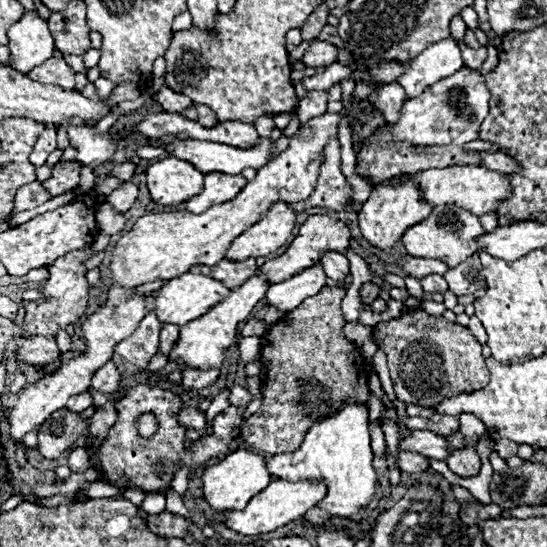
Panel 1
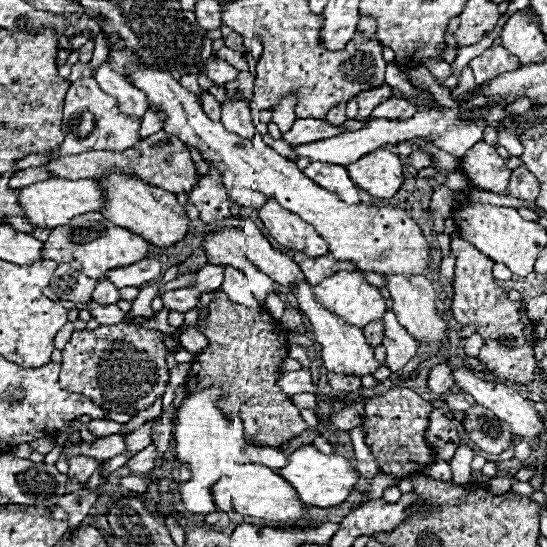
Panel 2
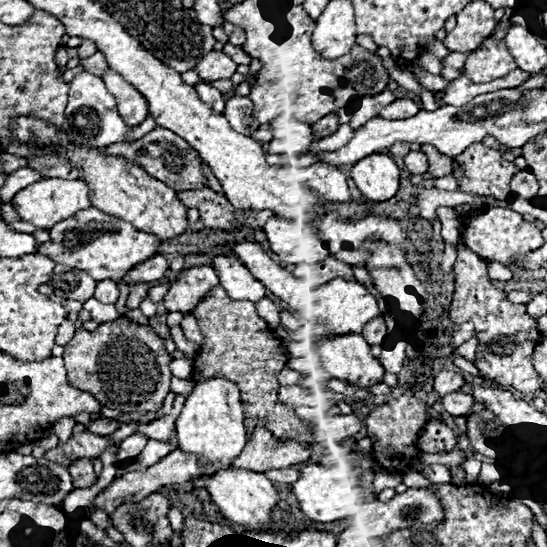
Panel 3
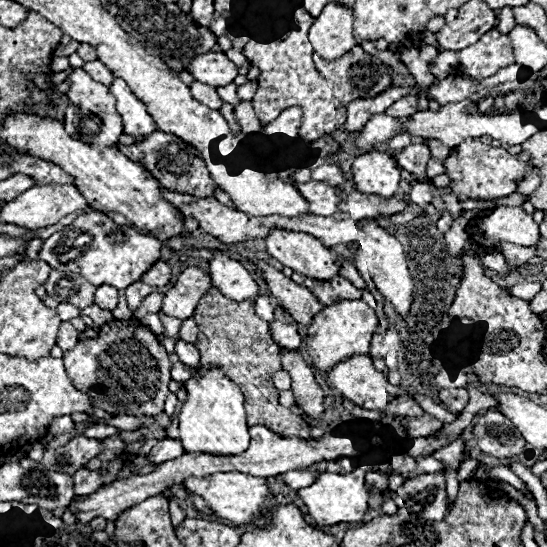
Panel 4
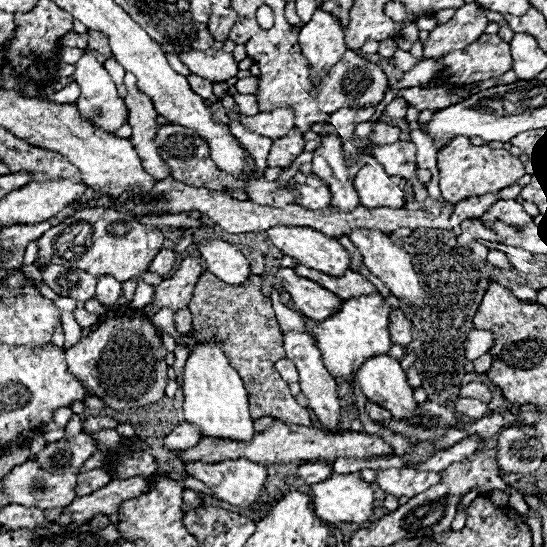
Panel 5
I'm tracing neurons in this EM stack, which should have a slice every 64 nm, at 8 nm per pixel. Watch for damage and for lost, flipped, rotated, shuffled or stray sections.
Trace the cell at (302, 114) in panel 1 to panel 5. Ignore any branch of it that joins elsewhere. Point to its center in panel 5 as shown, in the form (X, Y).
(247, 104)

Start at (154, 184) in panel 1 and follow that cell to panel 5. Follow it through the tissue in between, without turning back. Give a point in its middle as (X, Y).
(377, 187)

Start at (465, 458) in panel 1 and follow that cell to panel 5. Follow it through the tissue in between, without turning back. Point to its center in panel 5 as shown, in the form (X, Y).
(89, 481)

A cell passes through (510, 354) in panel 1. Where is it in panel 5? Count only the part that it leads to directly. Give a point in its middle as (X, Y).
(13, 313)

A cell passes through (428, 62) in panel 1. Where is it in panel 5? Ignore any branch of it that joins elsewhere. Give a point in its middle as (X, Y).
(143, 115)

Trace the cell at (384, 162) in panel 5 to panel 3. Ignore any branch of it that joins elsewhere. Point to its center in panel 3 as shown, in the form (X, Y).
(416, 161)

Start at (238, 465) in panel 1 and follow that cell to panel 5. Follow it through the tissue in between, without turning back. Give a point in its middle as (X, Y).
(341, 499)

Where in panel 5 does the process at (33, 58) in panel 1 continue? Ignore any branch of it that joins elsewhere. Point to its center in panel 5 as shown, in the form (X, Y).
(530, 61)

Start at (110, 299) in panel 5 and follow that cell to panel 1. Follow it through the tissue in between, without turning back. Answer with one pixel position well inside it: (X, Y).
(437, 283)

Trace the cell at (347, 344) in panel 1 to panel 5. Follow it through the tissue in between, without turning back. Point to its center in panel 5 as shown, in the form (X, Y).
(238, 317)

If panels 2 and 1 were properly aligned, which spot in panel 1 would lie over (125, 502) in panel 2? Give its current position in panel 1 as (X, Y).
(420, 501)

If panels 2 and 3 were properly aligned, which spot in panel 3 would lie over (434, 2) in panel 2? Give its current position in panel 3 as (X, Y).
(432, 4)

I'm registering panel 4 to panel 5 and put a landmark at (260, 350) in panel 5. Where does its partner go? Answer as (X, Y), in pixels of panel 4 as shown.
(256, 360)

